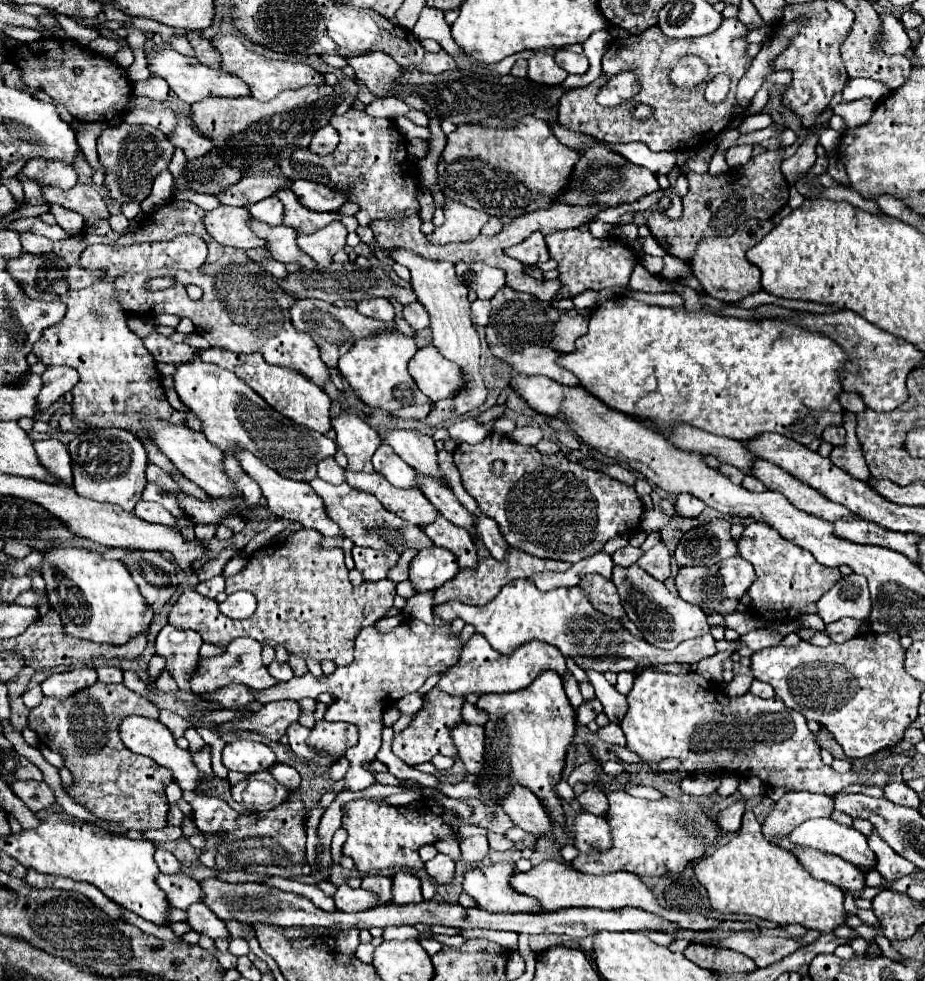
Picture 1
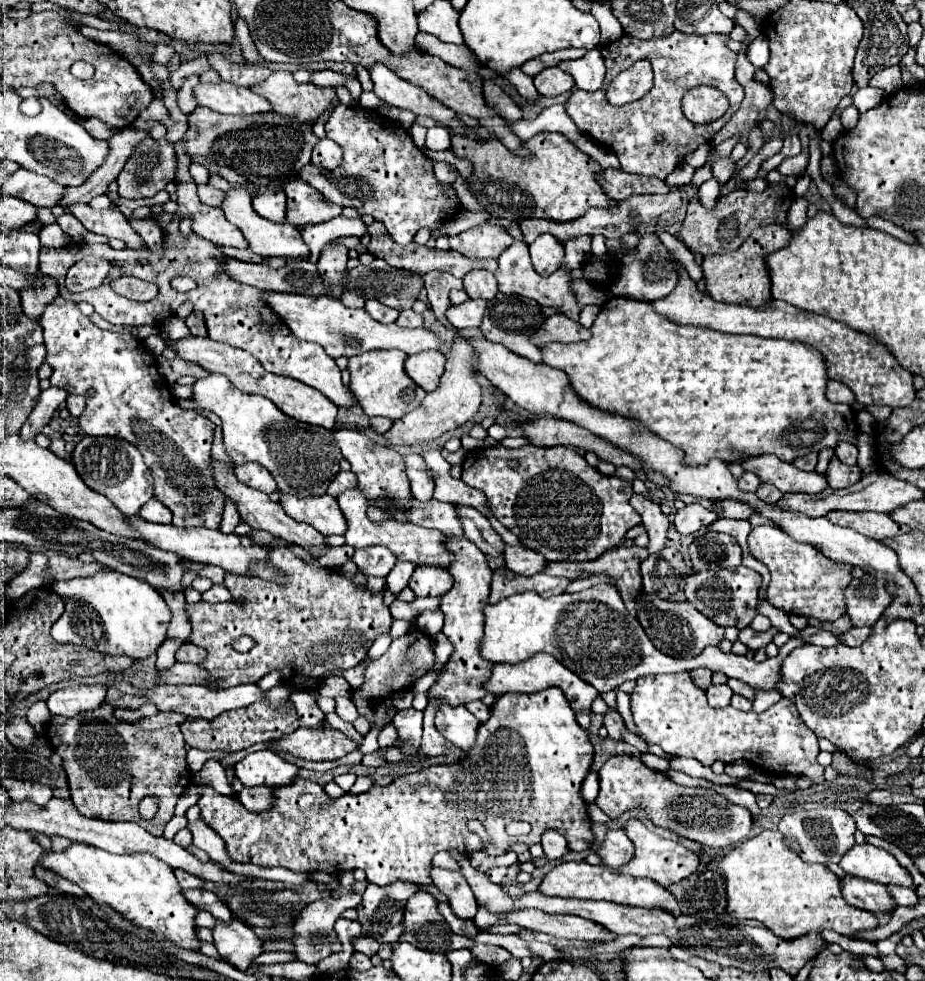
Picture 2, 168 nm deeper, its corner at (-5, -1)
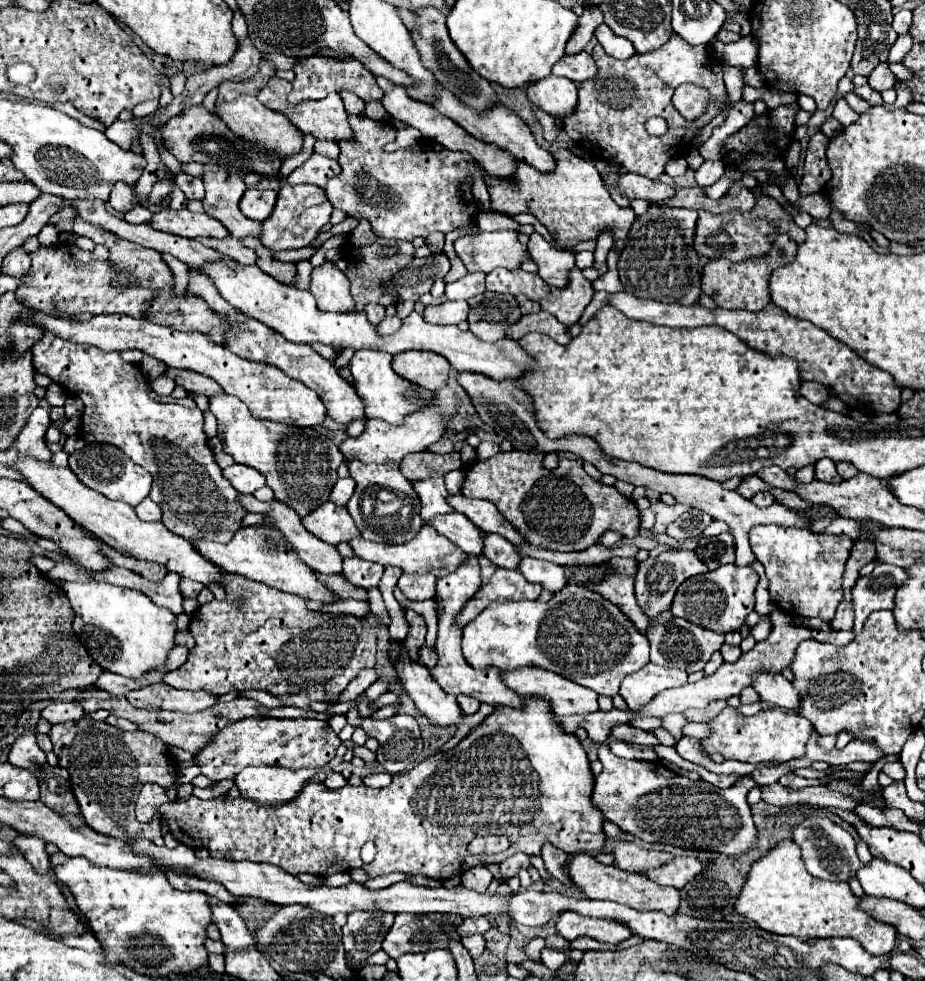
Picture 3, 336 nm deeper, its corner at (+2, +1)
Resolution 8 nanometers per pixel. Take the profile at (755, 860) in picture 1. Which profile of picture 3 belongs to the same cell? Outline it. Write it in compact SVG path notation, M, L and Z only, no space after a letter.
M782 839L774 847L770 847L758 861L752 863L746 881L742 885L742 891L738 895L738 901L734 905L734 911L744 915L746 919L752 919L760 929L776 935L794 935L798 939L810 939L810 937L852 937L856 939L868 953L872 955L886 955L896 945L896 929L892 925L886 925L882 921L876 921L868 913L858 909L858 897L850 891L848 883L834 883L824 881L814 875L810 875L800 859L800 849L792 839Z

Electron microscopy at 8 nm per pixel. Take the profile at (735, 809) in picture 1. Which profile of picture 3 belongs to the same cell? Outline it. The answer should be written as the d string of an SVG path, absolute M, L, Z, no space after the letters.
M608 745L598 747L598 759L602 763L602 773L594 781L594 791L592 791L592 803L602 811L602 815L616 823L622 831L628 831L636 835L638 839L644 841L658 841L658 843L668 843L674 847L684 847L684 849L706 849L706 851L718 851L724 855L740 855L748 851L754 841L756 841L756 827L752 823L750 815L750 805L746 803L748 791L756 785L750 781L750 777L742 777L728 789L714 787L706 781L690 781L668 767L664 767L662 761L632 761L632 759L622 759L616 757Z

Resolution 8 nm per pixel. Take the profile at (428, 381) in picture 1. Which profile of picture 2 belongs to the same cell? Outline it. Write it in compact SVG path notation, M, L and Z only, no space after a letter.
M421 351L407 357L405 373L429 393L437 389L439 377L444 373L445 362L445 356L439 351Z

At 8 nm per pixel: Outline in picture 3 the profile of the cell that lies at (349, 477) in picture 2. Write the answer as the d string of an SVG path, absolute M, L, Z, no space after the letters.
M352 477L338 479L330 493L330 501L334 501L336 505L346 505L350 501L352 493L354 493L354 479Z

